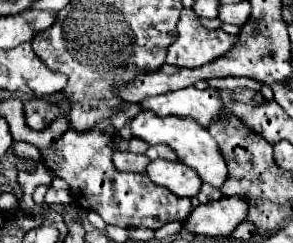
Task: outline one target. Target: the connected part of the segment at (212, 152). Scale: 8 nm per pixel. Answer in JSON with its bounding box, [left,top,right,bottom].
[131,112,227,188]

